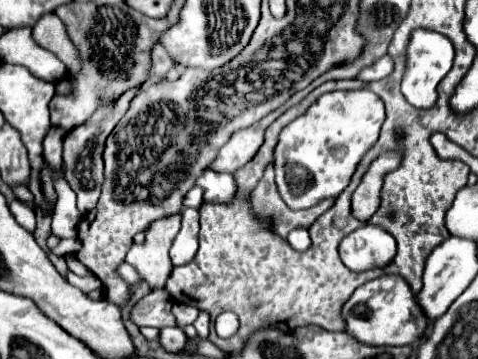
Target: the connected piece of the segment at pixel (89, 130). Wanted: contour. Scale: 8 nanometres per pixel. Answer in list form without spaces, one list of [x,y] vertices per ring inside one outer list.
[[[136,85],[134,89],[128,89],[126,93],[106,101],[106,105],[100,105],[96,113],[92,113],[92,117],[74,127],[72,131],[68,131],[68,135],[64,137],[64,165],[66,165],[66,181],[70,183],[72,191],[78,195],[78,211],[80,215],[90,213],[100,197],[100,187],[104,181],[104,161],[102,161],[102,153],[104,153],[104,141],[110,135],[110,131],[116,127],[116,123],[120,121],[120,117],[126,113],[130,99],[142,89],[142,85]]]

